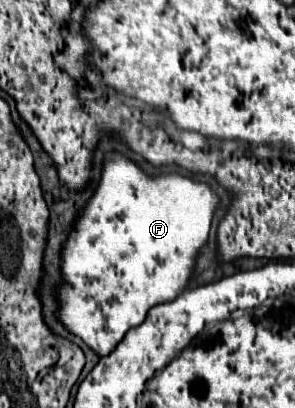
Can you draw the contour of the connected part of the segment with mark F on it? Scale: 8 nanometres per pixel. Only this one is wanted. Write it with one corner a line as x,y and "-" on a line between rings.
110,153
106,157
106,163
104,163
104,169
102,169
102,181
94,193
94,197
88,201
88,205
84,207
84,211
80,213
80,217
76,219
76,227
72,229
68,241
64,243
64,249
62,249
62,273
64,273
64,287
58,291
58,297
60,297
60,321
66,325
66,319
76,319
74,323
74,333
88,345
92,347
100,357
102,355
108,355
112,353
118,343
124,339
124,335
128,333
128,329
140,325
148,313
150,307
158,305
158,303
164,303
164,301
170,301
174,299
178,293
184,291
186,283
188,283
188,277
194,269
194,261
196,261
196,255
200,251
200,247
208,241
208,231
210,231
210,223
212,223
212,213
218,205
218,197
214,195
214,191
206,185
206,183
200,183
200,181
192,181
192,179
186,179
182,175
162,175
162,177
148,177
140,171
140,167
132,161
128,161
124,155
120,153

